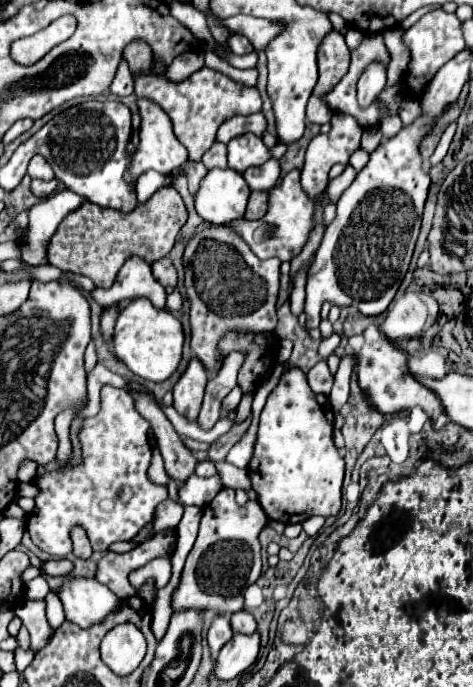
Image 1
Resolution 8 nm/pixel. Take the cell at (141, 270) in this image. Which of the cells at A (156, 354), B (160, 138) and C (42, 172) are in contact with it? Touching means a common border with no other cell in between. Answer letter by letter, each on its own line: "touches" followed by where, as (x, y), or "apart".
A: touches (150, 301)
B: apart
C: apart

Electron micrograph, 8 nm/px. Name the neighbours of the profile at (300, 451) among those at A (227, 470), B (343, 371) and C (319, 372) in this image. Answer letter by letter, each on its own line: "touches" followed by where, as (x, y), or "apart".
A: touches (250, 483)
B: touches (330, 403)
C: touches (311, 389)

